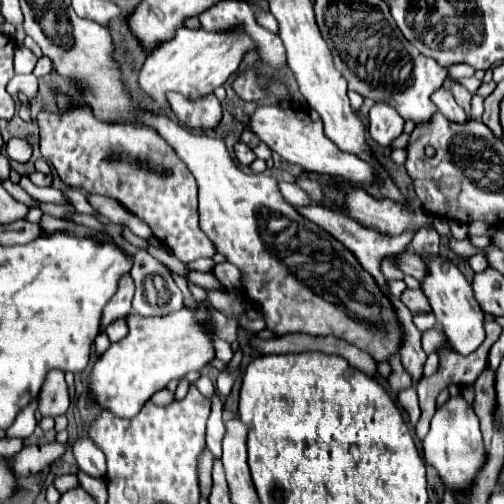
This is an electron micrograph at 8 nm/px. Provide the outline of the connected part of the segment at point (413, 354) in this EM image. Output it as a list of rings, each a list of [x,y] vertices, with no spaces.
[[[393,298],[393,302],[399,308],[399,318],[403,318],[403,324],[407,324],[407,342],[403,344],[401,364],[411,374],[413,384],[417,384],[417,380],[423,376],[423,366],[427,360],[427,354],[421,350],[421,332],[411,322],[411,312],[399,302],[399,298]]]

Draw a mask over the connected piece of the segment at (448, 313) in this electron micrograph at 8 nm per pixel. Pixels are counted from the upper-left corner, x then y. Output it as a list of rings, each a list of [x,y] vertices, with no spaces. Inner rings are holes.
[[[423,254],[423,260],[427,262],[429,274],[423,280],[421,288],[433,308],[433,314],[437,316],[437,322],[443,326],[449,338],[447,340],[449,346],[463,356],[475,352],[485,340],[485,316],[479,302],[475,300],[471,284],[465,280],[461,270],[451,260],[443,256],[431,256],[431,254]]]

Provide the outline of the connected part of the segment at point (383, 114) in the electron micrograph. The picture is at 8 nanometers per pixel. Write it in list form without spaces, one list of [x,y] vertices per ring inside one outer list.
[[[377,102],[369,110],[369,134],[381,146],[391,146],[391,142],[403,132],[403,122],[399,112],[383,102]]]

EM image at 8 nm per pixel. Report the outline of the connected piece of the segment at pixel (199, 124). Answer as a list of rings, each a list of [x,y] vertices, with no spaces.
[[[167,94],[167,98],[177,120],[193,132],[215,130],[223,118],[221,104],[215,94],[197,100],[187,100],[181,94]]]

